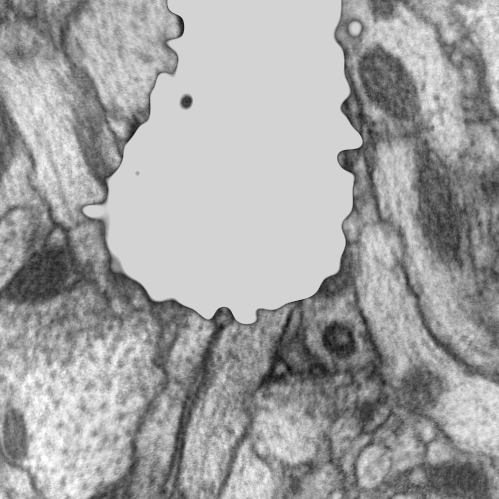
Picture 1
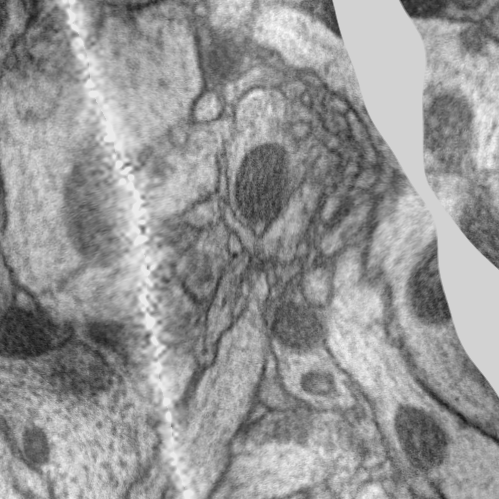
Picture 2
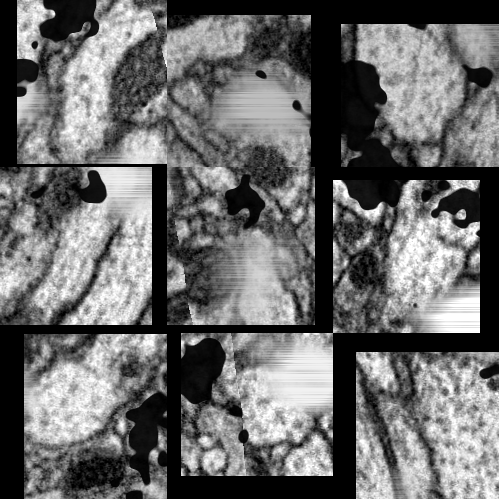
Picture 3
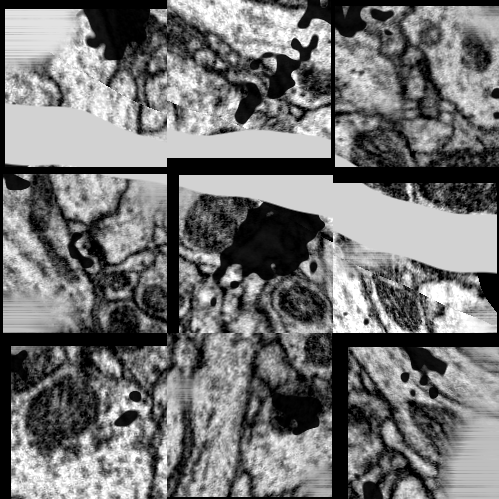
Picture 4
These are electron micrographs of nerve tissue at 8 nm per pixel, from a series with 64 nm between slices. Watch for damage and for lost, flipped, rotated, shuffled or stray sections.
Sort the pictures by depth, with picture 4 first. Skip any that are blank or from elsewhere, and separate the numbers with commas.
4, 2, 1, 3

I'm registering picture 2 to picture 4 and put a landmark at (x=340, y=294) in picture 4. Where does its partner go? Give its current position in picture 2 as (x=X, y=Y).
(x=351, y=309)

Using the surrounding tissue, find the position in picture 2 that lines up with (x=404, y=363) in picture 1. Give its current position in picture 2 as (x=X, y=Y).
(x=394, y=408)

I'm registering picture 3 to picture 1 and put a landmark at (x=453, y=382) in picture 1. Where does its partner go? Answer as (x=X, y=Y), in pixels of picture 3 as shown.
(x=96, y=367)

